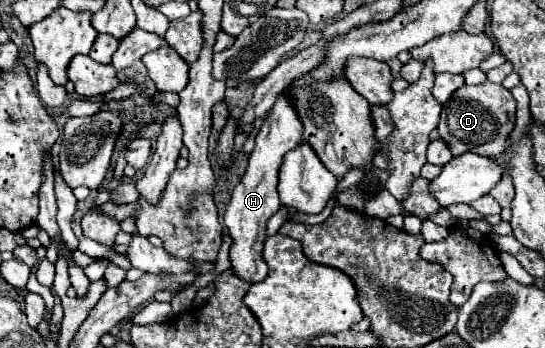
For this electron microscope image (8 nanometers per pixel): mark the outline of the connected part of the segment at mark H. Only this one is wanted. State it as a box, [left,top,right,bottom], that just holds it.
[224,93,302,283]

